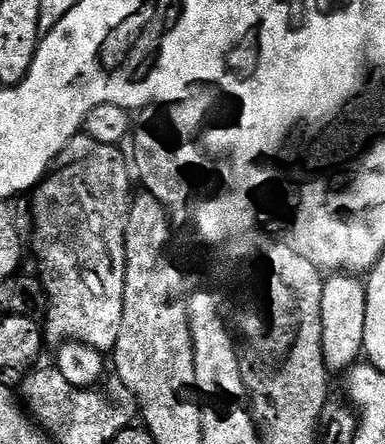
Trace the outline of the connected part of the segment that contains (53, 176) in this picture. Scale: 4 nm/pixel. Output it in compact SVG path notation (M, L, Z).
M86 133L75 135L59 158L61 164L68 164L57 166L41 179L31 196L30 251L36 254L40 283L48 298L48 316L42 319L42 335L52 345L85 343L98 352L108 353L118 341L124 285L117 264L116 267L112 264L108 222L112 219L112 210L124 198L129 198L130 167L123 163L120 150L119 146L102 145L102 141L94 141Z

